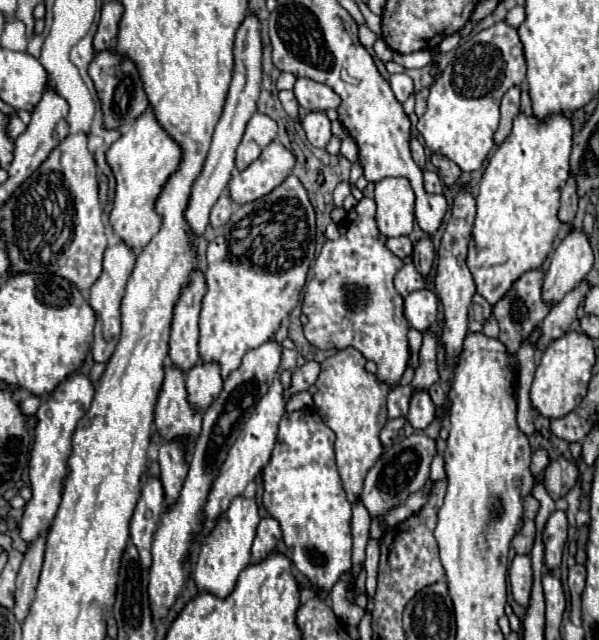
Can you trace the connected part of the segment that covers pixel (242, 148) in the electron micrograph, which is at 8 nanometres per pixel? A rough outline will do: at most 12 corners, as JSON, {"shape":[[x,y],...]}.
{"shape":[[261,112],[247,122],[237,170],[275,140],[277,122]]}

